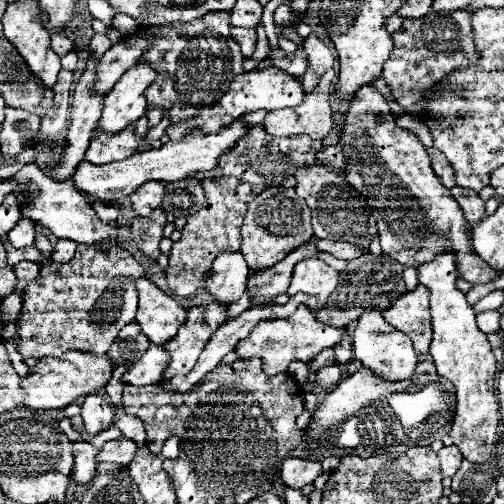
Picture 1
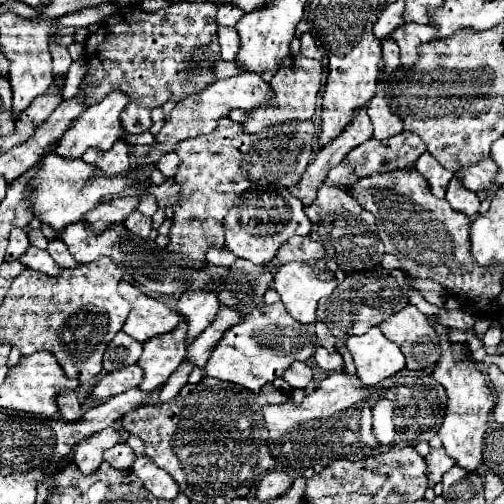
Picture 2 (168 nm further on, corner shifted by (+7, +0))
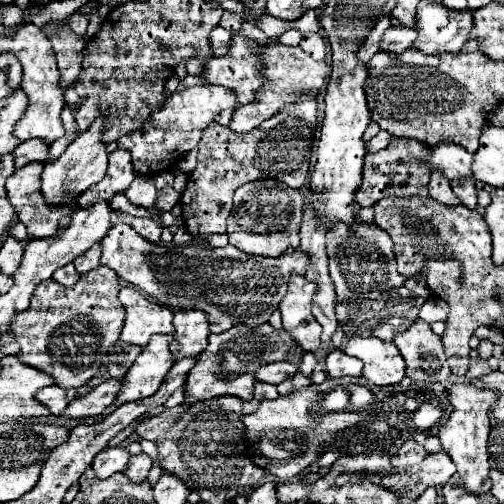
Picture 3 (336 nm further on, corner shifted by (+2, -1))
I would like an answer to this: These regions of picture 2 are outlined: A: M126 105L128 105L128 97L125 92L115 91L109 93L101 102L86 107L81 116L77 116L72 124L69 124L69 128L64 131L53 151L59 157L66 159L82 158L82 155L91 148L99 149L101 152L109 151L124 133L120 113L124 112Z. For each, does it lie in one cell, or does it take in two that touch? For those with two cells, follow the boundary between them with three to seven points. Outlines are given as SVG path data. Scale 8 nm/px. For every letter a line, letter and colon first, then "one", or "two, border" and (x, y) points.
A: one

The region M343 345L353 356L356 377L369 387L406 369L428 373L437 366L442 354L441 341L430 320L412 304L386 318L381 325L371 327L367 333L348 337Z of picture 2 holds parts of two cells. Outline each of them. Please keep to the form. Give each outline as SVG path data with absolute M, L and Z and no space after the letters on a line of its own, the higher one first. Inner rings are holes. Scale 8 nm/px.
M409 304L378 325L381 333L403 352L406 369L430 372L441 358L438 334L415 305Z
M378 326L371 327L363 335L348 337L343 345L353 356L356 377L369 387L406 370L403 352Z

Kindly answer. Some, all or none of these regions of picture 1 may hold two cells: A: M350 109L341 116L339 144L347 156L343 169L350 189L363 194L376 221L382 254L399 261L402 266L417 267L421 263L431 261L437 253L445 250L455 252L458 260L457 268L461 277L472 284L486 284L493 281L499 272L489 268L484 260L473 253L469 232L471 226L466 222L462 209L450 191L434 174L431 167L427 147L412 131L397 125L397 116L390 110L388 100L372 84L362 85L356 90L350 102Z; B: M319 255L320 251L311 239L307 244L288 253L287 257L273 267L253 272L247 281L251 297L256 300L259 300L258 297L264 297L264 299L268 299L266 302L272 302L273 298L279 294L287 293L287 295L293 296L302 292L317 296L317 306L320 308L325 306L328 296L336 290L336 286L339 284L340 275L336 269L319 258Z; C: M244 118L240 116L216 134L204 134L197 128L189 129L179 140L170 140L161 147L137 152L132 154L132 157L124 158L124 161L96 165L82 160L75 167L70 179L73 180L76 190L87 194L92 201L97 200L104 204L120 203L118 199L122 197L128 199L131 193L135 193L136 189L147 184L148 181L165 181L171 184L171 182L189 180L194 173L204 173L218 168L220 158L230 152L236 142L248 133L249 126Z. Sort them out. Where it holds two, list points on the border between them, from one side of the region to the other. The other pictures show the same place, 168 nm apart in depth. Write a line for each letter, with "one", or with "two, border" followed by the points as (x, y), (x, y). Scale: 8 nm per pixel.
A: one
B: two, border (318, 258), (305, 257), (293, 267), (287, 292)
C: one

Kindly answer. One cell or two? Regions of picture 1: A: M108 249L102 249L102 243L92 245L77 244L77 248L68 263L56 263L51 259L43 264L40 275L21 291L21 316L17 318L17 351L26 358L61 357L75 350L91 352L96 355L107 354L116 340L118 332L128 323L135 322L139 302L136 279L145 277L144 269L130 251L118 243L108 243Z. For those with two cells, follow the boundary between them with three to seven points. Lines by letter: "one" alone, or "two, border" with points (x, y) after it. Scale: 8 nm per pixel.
A: one

